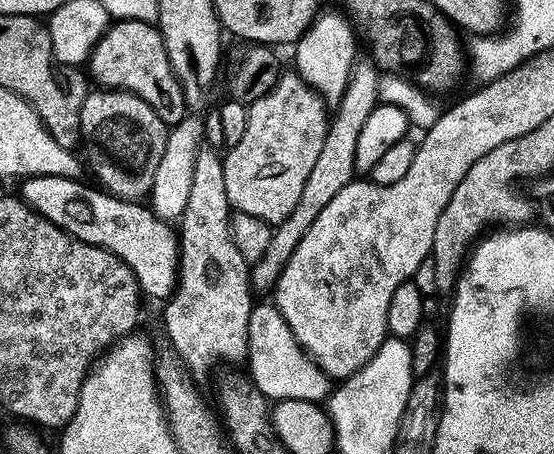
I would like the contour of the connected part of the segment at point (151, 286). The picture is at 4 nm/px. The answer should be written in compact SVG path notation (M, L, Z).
M30 176L21 183L24 185L18 189L18 195L43 220L48 220L54 226L61 228L63 232L70 233L76 240L86 242L90 246L104 248L110 254L117 256L126 266L130 266L134 278L140 283L140 291L145 297L153 296L154 299L160 300L159 302L167 301L176 291L180 264L180 247L173 225L169 221L160 219L151 207L143 203L135 200L120 200L117 196L111 196L109 192L91 183L90 185L84 183L65 176Z

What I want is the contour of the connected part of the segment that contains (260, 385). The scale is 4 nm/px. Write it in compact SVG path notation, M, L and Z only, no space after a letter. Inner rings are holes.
M257 303L248 319L247 367L252 367L250 379L261 397L269 401L309 400L320 402L329 395L330 378L315 360L300 347L290 326L271 303Z

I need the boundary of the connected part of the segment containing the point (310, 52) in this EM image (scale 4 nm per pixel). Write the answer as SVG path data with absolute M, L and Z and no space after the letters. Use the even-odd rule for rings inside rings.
M321 11L315 22L304 31L301 40L297 40L294 45L295 71L328 102L339 102L343 98L352 68L358 61L353 25L349 17L343 11L340 12Z

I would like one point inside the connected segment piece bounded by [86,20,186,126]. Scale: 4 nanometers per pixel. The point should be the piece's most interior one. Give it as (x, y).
(131, 56)

